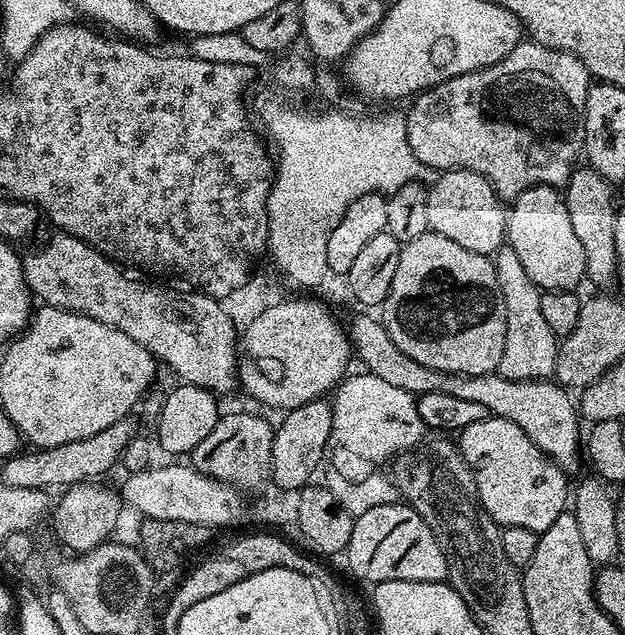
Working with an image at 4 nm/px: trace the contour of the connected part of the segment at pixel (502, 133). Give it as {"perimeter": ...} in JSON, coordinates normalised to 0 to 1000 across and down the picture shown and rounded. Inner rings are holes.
{"perimeter":[[[838,63],[814,82],[795,101],[779,104],[773,110],[754,110],[749,117],[739,117],[730,123],[712,126],[706,132],[691,135],[686,142],[678,142],[656,162],[658,175],[650,175],[648,191],[651,194],[651,219],[654,233],[661,236],[661,246],[674,252],[674,258],[686,258],[686,265],[704,271],[712,268],[755,268],[770,277],[776,277],[790,293],[800,312],[806,315],[822,315],[834,302],[840,302],[850,293],[886,293],[890,296],[906,294],[914,280],[914,272],[923,265],[925,252],[934,241],[933,222],[936,220],[936,170],[939,169],[939,146],[949,132],[946,115],[936,107],[923,88],[910,82],[896,79],[880,79],[872,76],[864,66]]]}

